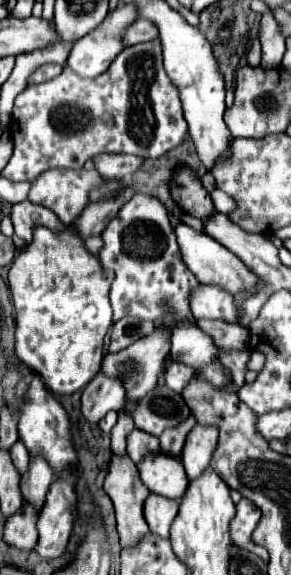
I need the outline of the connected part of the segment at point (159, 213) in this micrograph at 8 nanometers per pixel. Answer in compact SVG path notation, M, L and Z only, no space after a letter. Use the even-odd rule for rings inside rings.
M135 193L119 209L117 217L113 217L109 221L109 225L101 233L101 239L103 239L103 247L97 253L97 259L99 259L101 267L105 267L107 271L113 271L113 275L115 275L115 279L111 283L113 321L119 321L125 315L133 315L133 317L157 321L163 315L163 305L169 305L171 309L175 309L175 313L177 313L179 319L183 319L183 321L195 321L191 317L191 311L189 311L189 291L199 281L195 279L195 275L191 275L191 271L183 263L179 247L177 247L177 241L175 241L175 233L173 233L169 215L167 215L167 209L157 199L153 199L149 195Z

